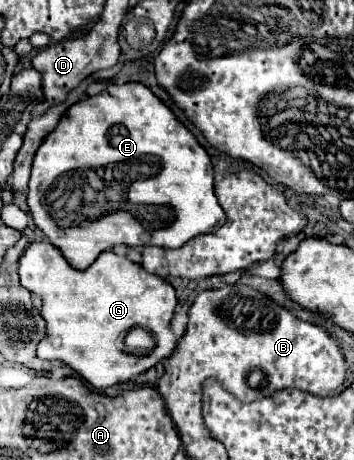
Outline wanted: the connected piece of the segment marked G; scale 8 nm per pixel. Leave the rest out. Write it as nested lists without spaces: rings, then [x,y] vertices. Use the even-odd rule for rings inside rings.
[[[33,242],[27,246],[23,256],[19,258],[17,274],[19,274],[21,286],[41,296],[43,300],[41,316],[47,322],[47,336],[45,340],[39,342],[37,356],[43,360],[65,362],[97,390],[103,390],[115,384],[125,384],[133,376],[147,372],[157,362],[169,358],[177,350],[177,338],[171,330],[171,318],[173,318],[173,310],[177,304],[175,288],[163,278],[147,274],[147,270],[143,270],[141,264],[135,264],[125,256],[117,256],[115,252],[103,252],[87,270],[81,272],[81,270],[71,268],[69,262],[61,256],[61,252],[53,244]],[[135,326],[147,330],[153,336],[155,346],[151,350],[131,350],[129,352],[125,348],[125,336]]]

